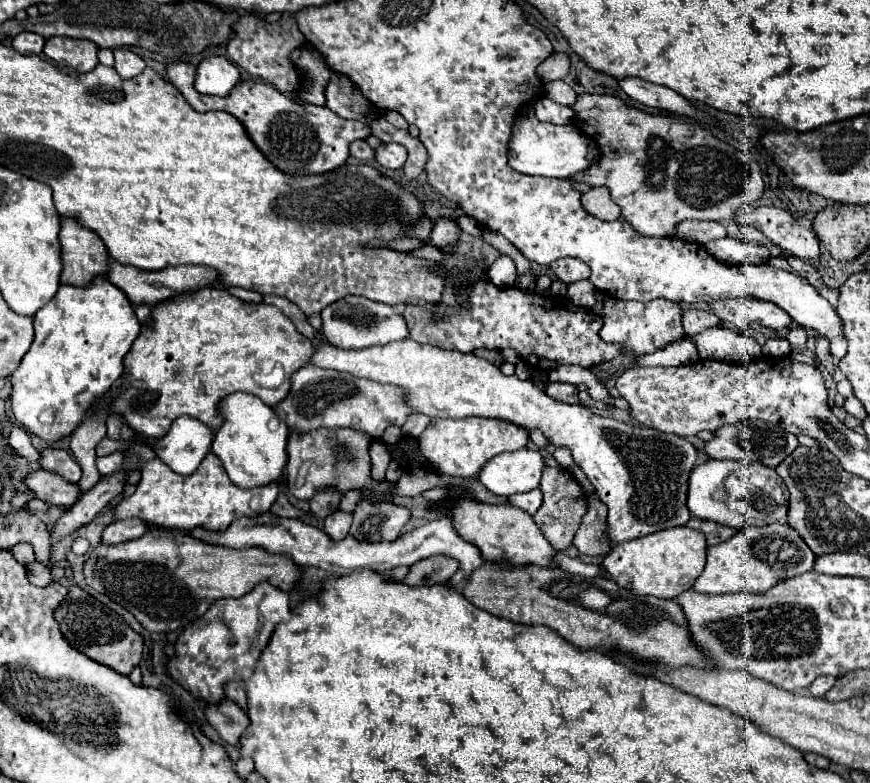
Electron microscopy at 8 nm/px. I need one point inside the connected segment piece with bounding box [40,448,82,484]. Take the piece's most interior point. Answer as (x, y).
(58, 461)

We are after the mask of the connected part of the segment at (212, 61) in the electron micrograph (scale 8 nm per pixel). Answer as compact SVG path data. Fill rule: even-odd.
M208 56L196 68L194 88L200 94L226 96L238 80L240 80L240 72L228 58Z

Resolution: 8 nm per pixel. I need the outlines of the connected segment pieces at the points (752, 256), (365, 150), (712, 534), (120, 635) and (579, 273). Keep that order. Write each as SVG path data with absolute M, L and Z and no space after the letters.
M730 236L710 240L704 246L716 260L724 264L762 264L770 258L770 250L766 246Z
M356 140L350 144L350 156L358 158L358 160L372 160L374 150L366 144L366 140Z
M690 518L686 526L694 528L694 530L700 530L706 536L708 546L714 546L714 544L724 542L728 538L726 534L730 530L730 528L722 526L722 524L716 524L716 522L710 522L710 520L702 520L702 518Z
M70 568L66 570L66 578L68 578L66 602L62 602L62 606L58 606L54 610L54 616L56 616L58 624L60 624L60 630L62 630L64 638L68 640L68 644L72 648L76 648L78 652L86 654L88 658L94 658L94 662L100 662L100 664L116 670L118 674L128 676L130 670L134 666L138 666L140 660L142 660L142 648L144 648L142 636L136 634L124 622L124 618L120 614L116 614L114 610L110 610L108 606L104 606L102 602L92 598L78 584L74 584Z
M562 258L562 260L556 260L554 264L550 264L550 270L564 284L586 280L590 276L588 264L582 262L582 260L578 260L578 258Z

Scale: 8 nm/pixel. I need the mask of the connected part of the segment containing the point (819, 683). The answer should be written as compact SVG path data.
M818 676L818 680L814 680L814 684L808 686L808 690L814 696L824 696L834 686L834 682L836 682L834 676Z

